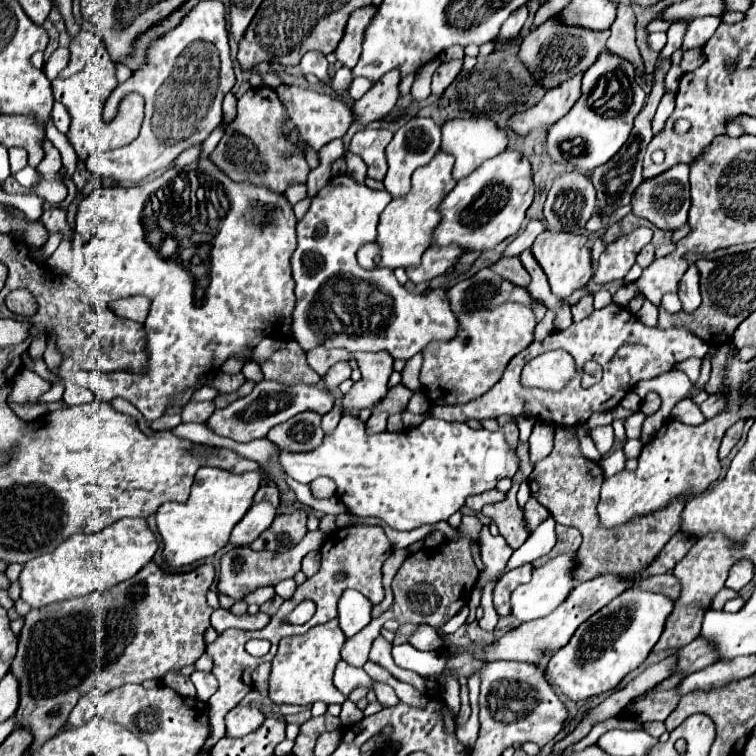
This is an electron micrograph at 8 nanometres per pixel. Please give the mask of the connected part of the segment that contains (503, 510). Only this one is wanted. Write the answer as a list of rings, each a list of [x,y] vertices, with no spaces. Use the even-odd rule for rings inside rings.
[[[512,485],[512,489],[506,495],[504,503],[494,503],[494,505],[486,505],[482,509],[482,513],[486,517],[492,519],[492,523],[496,523],[496,527],[500,529],[500,535],[506,539],[506,543],[512,549],[518,549],[530,535],[526,519],[516,503],[516,485]]]

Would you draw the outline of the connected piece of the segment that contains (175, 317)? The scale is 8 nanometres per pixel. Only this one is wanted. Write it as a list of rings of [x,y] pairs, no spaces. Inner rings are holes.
[[[208,157],[206,159],[198,159],[186,167],[172,167],[166,169],[160,177],[140,183],[140,185],[132,185],[132,187],[96,187],[90,195],[86,195],[76,211],[76,227],[74,227],[78,239],[82,241],[82,249],[84,249],[84,257],[86,263],[76,279],[76,283],[88,291],[88,295],[92,295],[92,299],[100,299],[100,303],[110,303],[110,299],[120,299],[120,297],[130,297],[130,295],[144,295],[148,299],[152,299],[152,307],[150,307],[150,315],[144,323],[144,329],[148,333],[148,373],[146,375],[128,375],[124,371],[114,371],[114,373],[102,373],[102,371],[76,371],[76,383],[80,387],[90,389],[96,399],[114,399],[114,397],[122,397],[126,401],[130,401],[148,421],[158,419],[170,399],[180,393],[186,391],[188,387],[196,385],[198,379],[204,373],[212,373],[216,369],[222,367],[222,363],[232,355],[232,353],[242,353],[246,349],[246,345],[256,339],[256,337],[270,337],[270,329],[276,329],[278,325],[290,325],[292,321],[292,307],[296,303],[294,297],[294,283],[292,283],[292,269],[290,269],[290,255],[296,249],[296,217],[292,211],[292,205],[288,203],[288,199],[284,195],[274,193],[268,187],[262,185],[254,185],[254,183],[236,183],[232,181],[228,175],[224,175]],[[144,221],[154,221],[162,233],[162,243],[160,247],[152,245],[148,241],[146,235],[146,223]]]

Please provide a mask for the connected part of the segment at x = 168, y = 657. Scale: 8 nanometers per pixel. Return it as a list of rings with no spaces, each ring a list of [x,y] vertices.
[[[150,561],[136,577],[108,587],[106,591],[32,609],[18,635],[18,653],[12,661],[12,673],[20,681],[16,719],[20,727],[32,729],[32,749],[36,751],[42,747],[44,741],[52,739],[68,723],[68,715],[78,699],[96,687],[98,673],[116,675],[118,687],[122,687],[126,683],[142,683],[144,679],[162,679],[170,669],[194,665],[194,661],[206,651],[204,631],[210,627],[212,615],[212,609],[206,605],[206,593],[212,581],[212,563],[202,563],[188,573],[164,573],[154,561]]]

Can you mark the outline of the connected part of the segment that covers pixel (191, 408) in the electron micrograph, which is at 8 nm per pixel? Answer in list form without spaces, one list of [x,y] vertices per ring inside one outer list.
[[[190,401],[182,407],[180,419],[182,423],[206,423],[208,417],[214,413],[214,403],[212,401]]]

